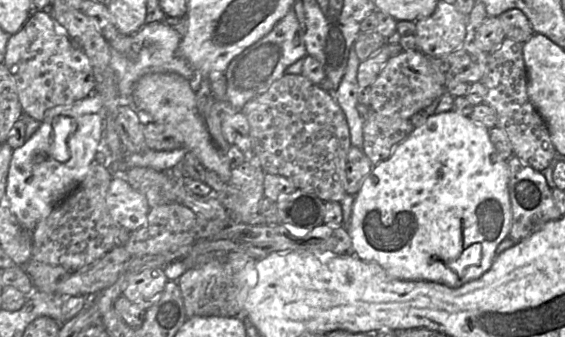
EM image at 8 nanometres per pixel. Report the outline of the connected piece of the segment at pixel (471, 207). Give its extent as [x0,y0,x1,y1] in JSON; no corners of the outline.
[347,110,511,288]

